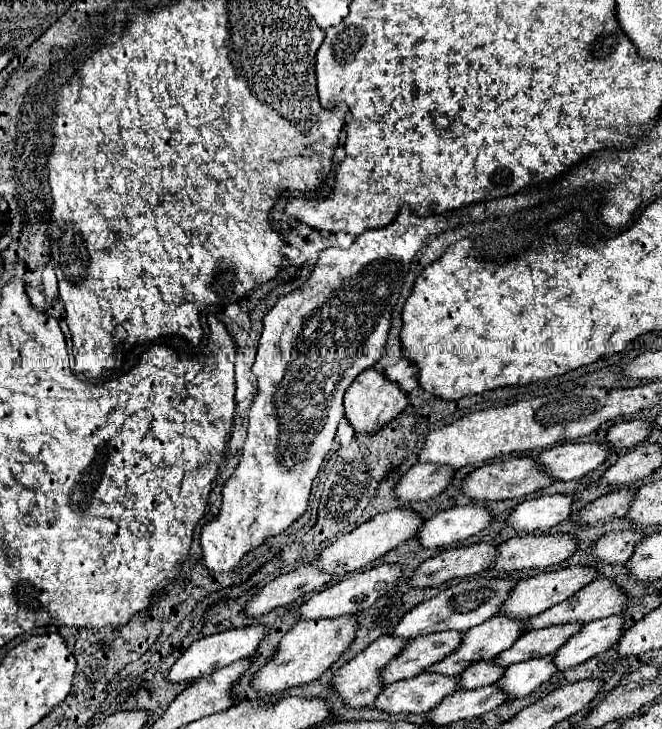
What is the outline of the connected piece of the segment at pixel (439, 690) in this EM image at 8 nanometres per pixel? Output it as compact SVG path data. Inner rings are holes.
M422 673L418 677L386 685L374 707L386 713L426 713L458 689L460 677Z

